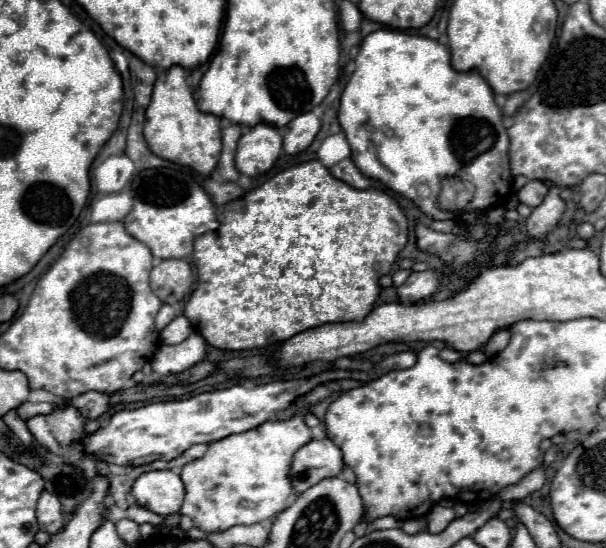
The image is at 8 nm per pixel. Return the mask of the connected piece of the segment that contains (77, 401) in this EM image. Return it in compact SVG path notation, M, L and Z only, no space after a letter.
M86 392L78 398L72 398L70 404L76 406L76 408L82 408L86 404L90 404L90 412L88 412L88 418L98 418L100 414L104 414L108 410L108 400L110 396L108 394L100 394L100 392Z

